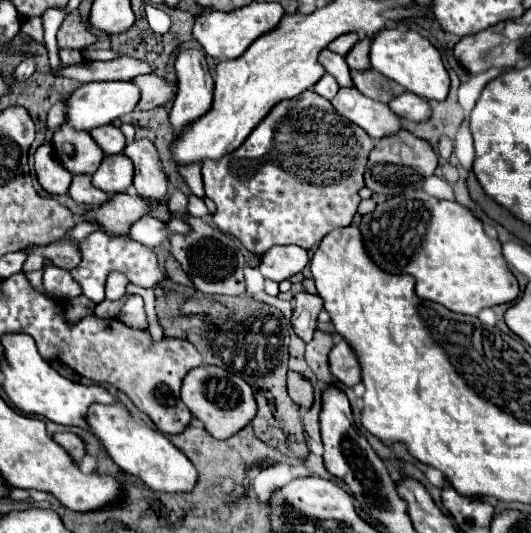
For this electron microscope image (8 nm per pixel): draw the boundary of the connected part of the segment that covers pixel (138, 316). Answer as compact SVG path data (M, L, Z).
M132 296L124 306L122 312L118 314L118 318L124 324L130 324L132 328L146 328L148 320L146 320L146 310L144 310L144 302L140 296Z

